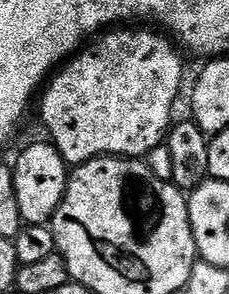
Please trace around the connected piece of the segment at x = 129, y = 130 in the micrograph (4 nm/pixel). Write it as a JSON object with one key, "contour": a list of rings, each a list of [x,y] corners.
{"contour":[[[114,27],[111,28],[109,31],[103,32],[101,35],[95,36],[93,40],[91,40],[89,44],[85,46],[85,48],[75,53],[73,57],[69,58],[69,60],[67,60],[65,64],[63,64],[61,68],[59,68],[57,72],[55,72],[53,76],[51,76],[49,80],[47,80],[44,88],[41,90],[40,93],[40,101],[42,97],[42,125],[44,128],[47,129],[48,132],[50,132],[49,140],[52,142],[54,146],[56,146],[56,148],[58,148],[58,150],[60,151],[60,155],[63,157],[63,159],[66,160],[67,166],[77,167],[84,164],[86,161],[91,161],[92,159],[96,159],[97,157],[128,157],[131,159],[142,159],[145,158],[146,154],[151,153],[151,151],[154,148],[156,148],[157,145],[163,144],[163,142],[165,142],[166,140],[166,134],[170,132],[170,126],[172,124],[172,118],[170,118],[170,116],[172,116],[174,113],[174,104],[176,104],[178,101],[178,92],[180,92],[182,89],[182,57],[181,56],[183,57],[183,54],[180,52],[179,46],[175,44],[175,42],[171,40],[169,36],[163,35],[161,32],[155,31],[153,28]]]}

